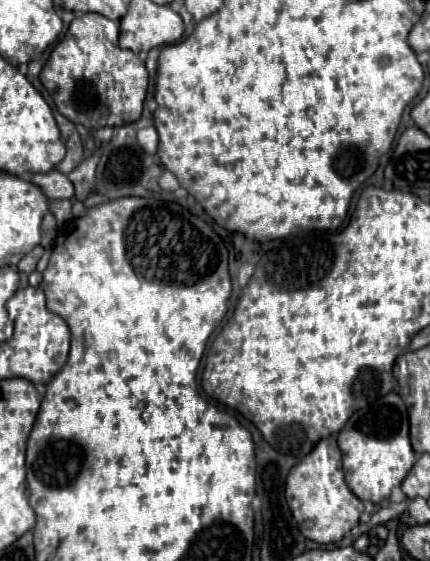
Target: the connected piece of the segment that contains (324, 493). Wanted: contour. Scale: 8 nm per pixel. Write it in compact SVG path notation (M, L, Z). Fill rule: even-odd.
M324 438L314 446L314 450L298 462L286 478L286 502L298 522L298 530L318 544L340 542L346 532L350 532L364 510L362 500L358 500L344 482L342 454L336 446L336 438Z

